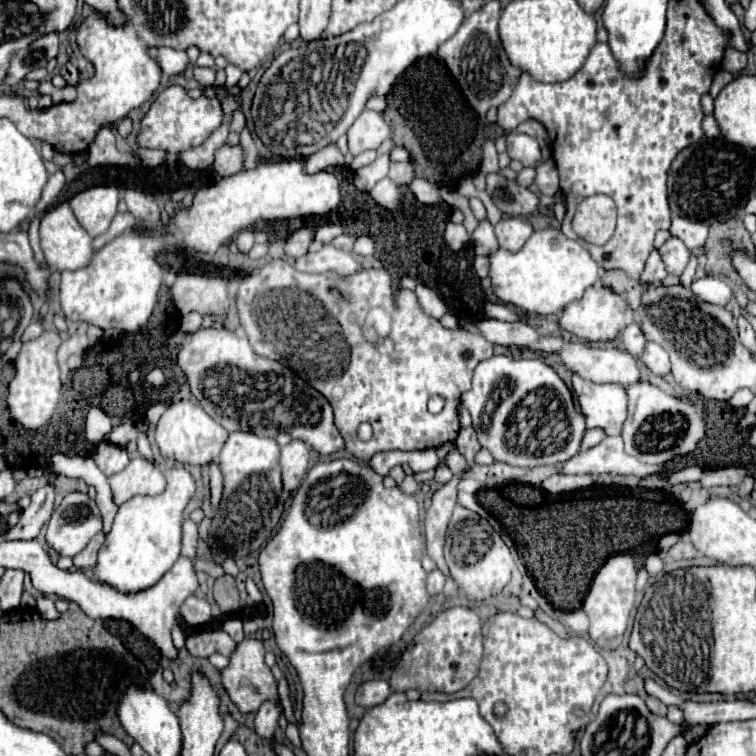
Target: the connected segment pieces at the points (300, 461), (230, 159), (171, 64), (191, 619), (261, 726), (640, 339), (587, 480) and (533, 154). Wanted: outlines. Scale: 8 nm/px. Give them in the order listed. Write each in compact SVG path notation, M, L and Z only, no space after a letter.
M293 440L281 448L283 490L295 492L309 468L309 446L303 440Z
M223 144L221 148L217 148L215 170L219 176L231 176L231 174L241 172L243 162L245 162L245 152L243 152L241 144L237 144L237 146Z
M153 46L153 48L149 48L147 52L149 52L149 56L151 56L153 60L157 60L161 72L167 74L169 78L181 74L181 72L185 70L185 66L191 64L189 58L187 58L187 54L185 54L183 50L173 50L173 48L165 48L165 46L155 48L155 46Z
M189 596L181 606L181 616L189 626L207 624L211 620L211 604L205 598Z
M265 700L265 704L261 704L261 708L257 710L257 716L255 716L255 732L269 740L277 728L277 720L279 720L281 712L283 712L281 702Z
M633 322L633 324L629 324L627 328L625 328L625 348L631 352L631 354L635 354L635 356L639 356L641 352L643 352L643 346L645 346L645 334L641 332L641 326L639 326L639 322Z
M555 474L551 478L547 478L543 482L543 488L549 494L559 494L559 492L573 492L573 490L581 490L581 488L589 488L593 486L595 480L589 474L583 476L571 476L571 474Z
M519 132L507 134L507 154L513 160L519 160L523 166L539 166L541 150L535 138Z

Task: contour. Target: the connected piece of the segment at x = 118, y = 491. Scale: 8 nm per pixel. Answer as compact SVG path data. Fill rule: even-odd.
M135 456L119 474L109 478L109 486L113 492L113 502L119 506L137 494L155 496L163 492L165 478L149 460Z

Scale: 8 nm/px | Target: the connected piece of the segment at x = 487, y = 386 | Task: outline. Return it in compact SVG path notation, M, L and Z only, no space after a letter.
M493 356L489 360L483 360L473 372L471 390L461 394L461 402L471 412L473 428L481 446L487 448L497 462L521 468L535 468L547 464L563 464L579 452L579 442L585 432L583 414L575 410L571 392L557 376L557 372L541 360L513 356Z

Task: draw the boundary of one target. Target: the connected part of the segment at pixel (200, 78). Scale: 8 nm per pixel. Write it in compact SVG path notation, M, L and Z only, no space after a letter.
M193 68L195 80L203 86L213 86L215 84L215 70L213 68Z

